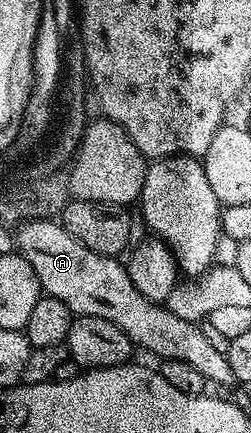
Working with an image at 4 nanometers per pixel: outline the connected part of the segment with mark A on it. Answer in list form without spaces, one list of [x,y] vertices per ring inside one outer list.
[[[39,219],[31,222],[27,227],[29,228],[22,237],[20,235],[17,238],[17,248],[22,256],[28,259],[28,263],[32,263],[32,271],[36,271],[36,279],[43,290],[49,296],[60,299],[60,303],[69,307],[71,314],[108,319],[108,323],[116,323],[116,327],[120,327],[120,331],[124,331],[124,335],[128,335],[130,342],[139,350],[147,349],[162,361],[180,359],[180,363],[189,363],[195,371],[200,371],[200,375],[204,375],[205,380],[215,380],[225,387],[235,384],[232,367],[228,367],[228,359],[219,342],[199,322],[181,318],[165,304],[150,301],[144,295],[140,295],[140,291],[136,291],[132,283],[129,268],[121,260],[101,257],[99,253],[88,251],[88,247],[81,245],[57,220]]]

